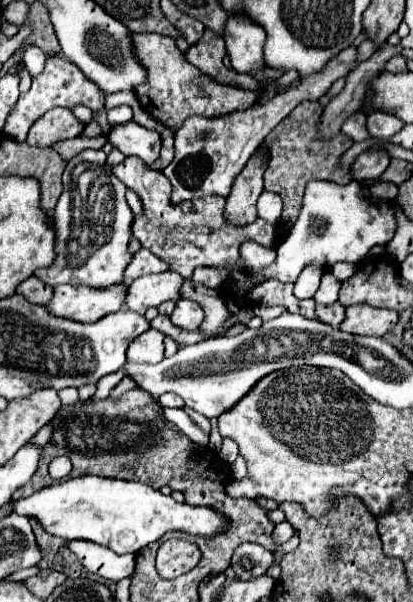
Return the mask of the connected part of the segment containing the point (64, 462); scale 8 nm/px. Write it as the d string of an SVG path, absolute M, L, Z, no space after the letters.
M60 456L55 458L49 465L49 475L54 481L65 479L72 470L72 464L68 457Z

